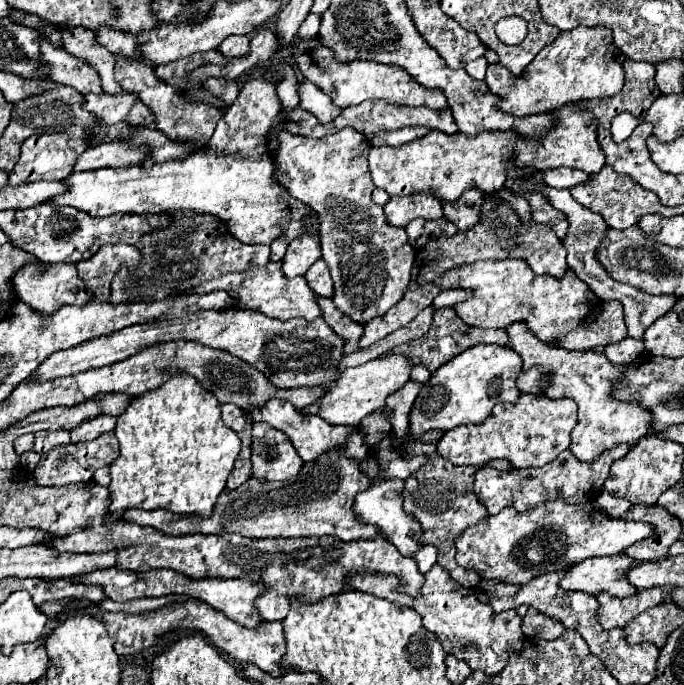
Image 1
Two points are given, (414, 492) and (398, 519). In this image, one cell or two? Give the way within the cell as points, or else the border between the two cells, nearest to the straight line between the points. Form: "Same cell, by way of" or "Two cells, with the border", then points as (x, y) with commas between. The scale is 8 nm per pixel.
Two cells, with the border (405, 481), (403, 493), (404, 510), (409, 512), (409, 515), (412, 515), (413, 519), (417, 520), (417, 523), (421, 524), (423, 533)

